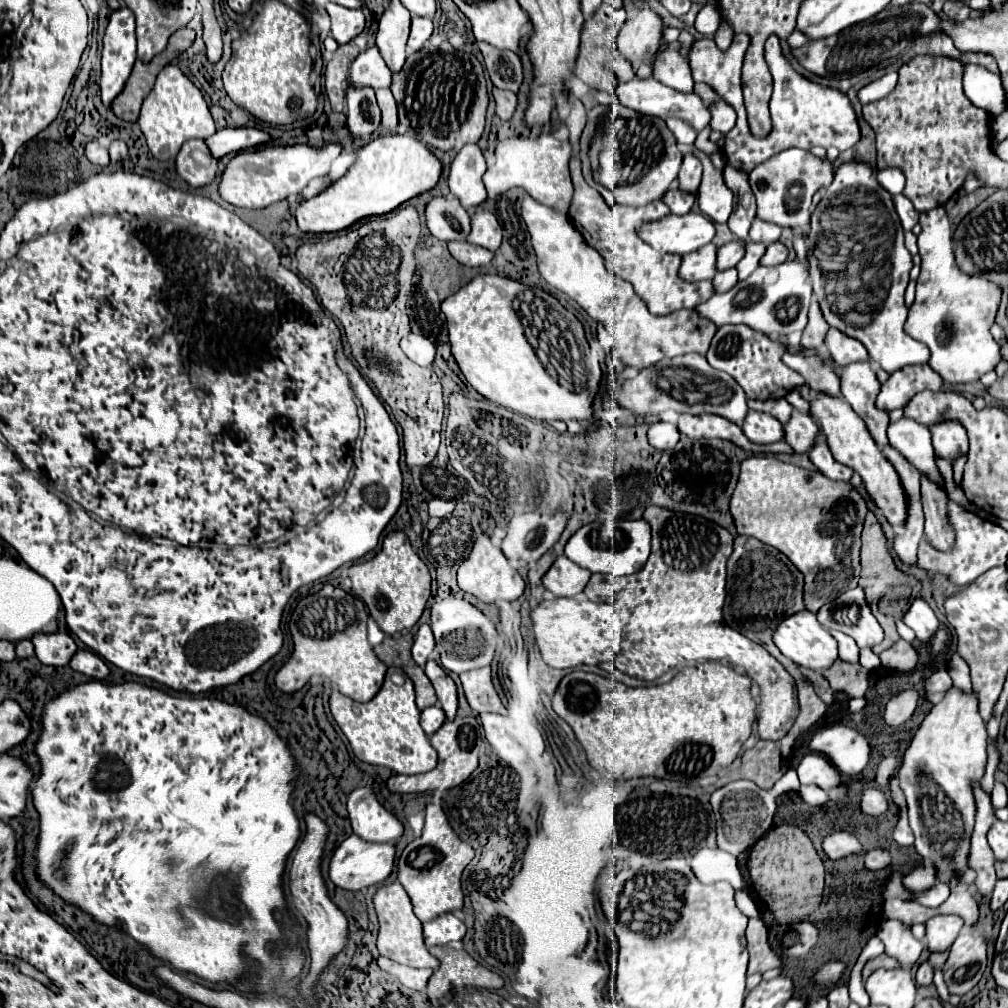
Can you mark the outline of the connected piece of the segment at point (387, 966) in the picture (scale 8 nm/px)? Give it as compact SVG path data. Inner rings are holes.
M383 956L377 958L377 964L379 964L383 970L391 972L393 976L397 976L399 982L401 982L403 986L413 988L413 990L425 990L427 980L429 980L429 976L433 974L431 970L415 970L415 968L407 968L407 966L401 966L401 964L389 962L389 960L383 958Z

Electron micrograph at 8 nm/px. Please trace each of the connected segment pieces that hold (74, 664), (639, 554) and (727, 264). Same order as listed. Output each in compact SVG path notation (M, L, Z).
M79 648L79 650L73 654L69 666L71 666L73 670L89 676L89 678L95 678L95 680L105 680L105 678L109 676L109 668L105 666L105 662L103 662L97 654L93 654L93 652L89 652L89 650L81 650L81 648Z
M613 520L613 522L593 522L579 528L565 546L565 556L589 568L591 572L605 572L611 576L627 576L641 570L651 552L651 528L645 520Z
M733 240L725 246L721 246L717 252L717 270L733 268L745 256L745 244L747 242L743 242L743 240Z

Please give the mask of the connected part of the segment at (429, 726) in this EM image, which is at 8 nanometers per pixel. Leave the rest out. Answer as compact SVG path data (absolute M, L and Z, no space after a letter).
M439 706L425 708L421 712L421 726L423 726L423 730L425 730L427 736L431 736L435 730L439 730L443 722L445 722L445 712Z

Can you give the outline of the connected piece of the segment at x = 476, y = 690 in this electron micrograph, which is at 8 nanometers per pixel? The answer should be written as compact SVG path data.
M477 668L477 670L469 670L469 672L461 672L461 684L467 696L469 706L475 712L497 712L503 714L505 706L501 704L495 686L491 682L491 668Z

